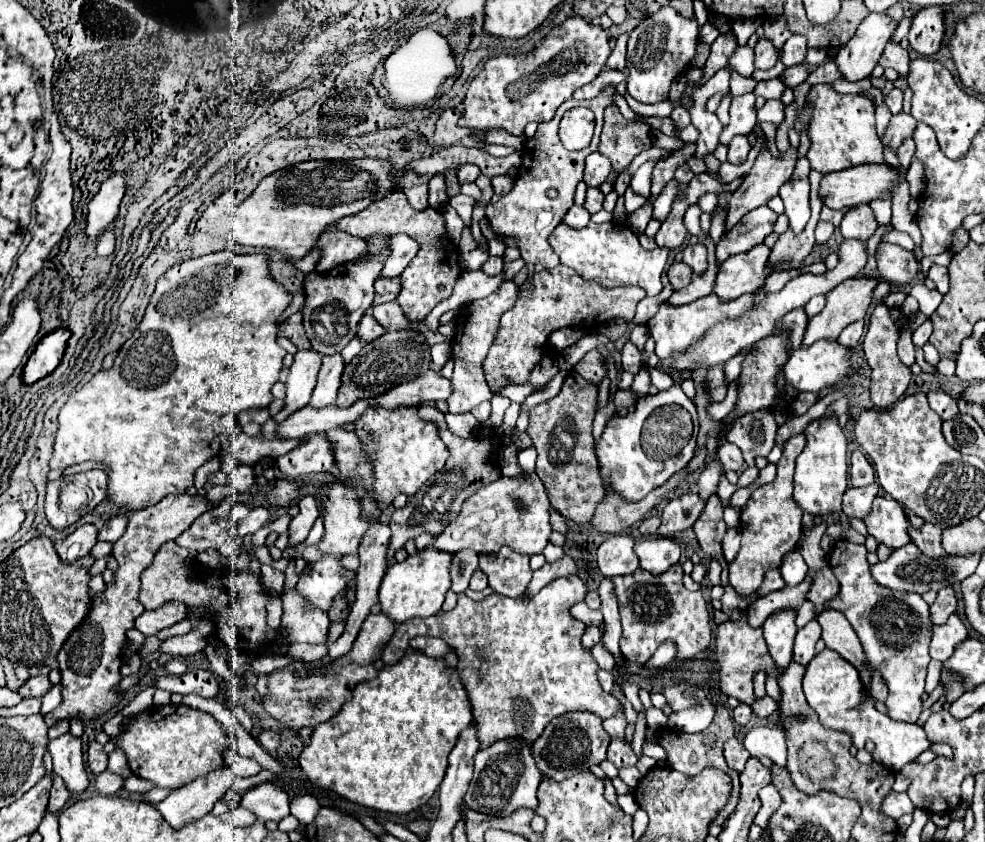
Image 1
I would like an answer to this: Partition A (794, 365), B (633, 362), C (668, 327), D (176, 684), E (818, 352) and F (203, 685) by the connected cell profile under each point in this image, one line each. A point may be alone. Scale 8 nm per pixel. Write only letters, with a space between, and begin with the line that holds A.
A E
B
C
D F

